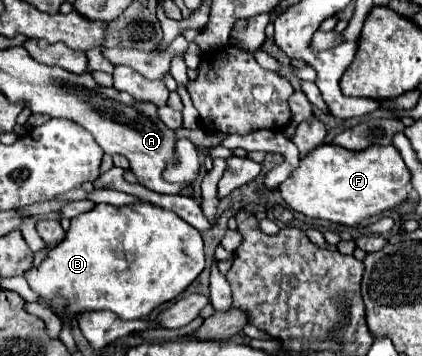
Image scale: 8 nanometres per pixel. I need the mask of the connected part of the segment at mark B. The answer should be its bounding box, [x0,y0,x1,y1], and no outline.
[24,202,204,320]

